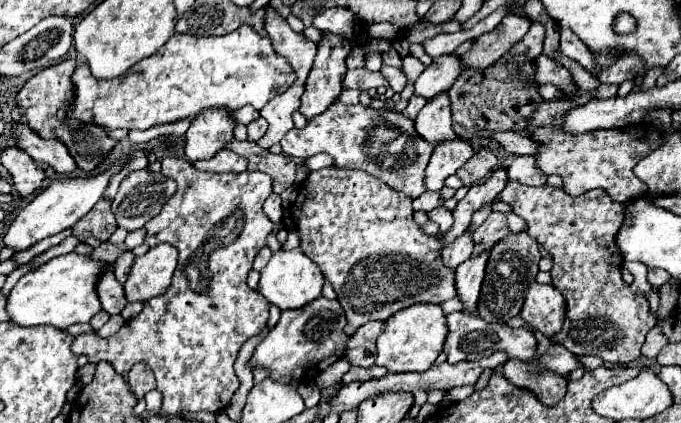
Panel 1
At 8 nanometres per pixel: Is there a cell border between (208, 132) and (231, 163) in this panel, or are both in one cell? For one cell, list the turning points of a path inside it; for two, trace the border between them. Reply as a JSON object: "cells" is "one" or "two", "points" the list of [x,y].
{"cells":"two","points":[[192,163],[195,163],[199,160],[212,159],[214,155],[218,154],[218,151],[227,148]]}

